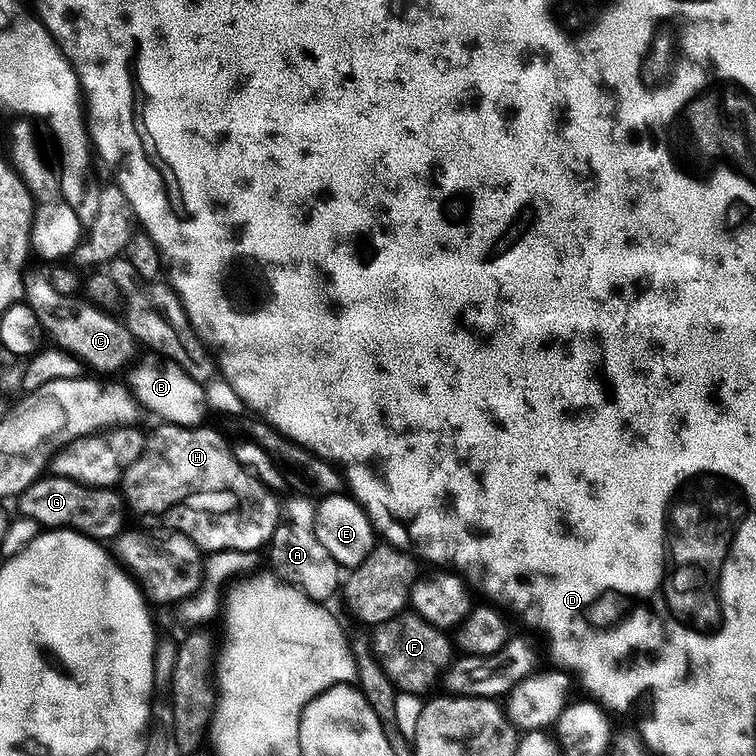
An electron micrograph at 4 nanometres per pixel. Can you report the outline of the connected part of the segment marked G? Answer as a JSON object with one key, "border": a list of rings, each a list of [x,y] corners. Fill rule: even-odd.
{"border":[[[45,474],[20,492],[18,503],[19,515],[30,518],[44,530],[70,528],[73,532],[89,536],[91,540],[112,542],[126,528],[126,505],[123,495],[115,487],[91,488],[70,478]]]}

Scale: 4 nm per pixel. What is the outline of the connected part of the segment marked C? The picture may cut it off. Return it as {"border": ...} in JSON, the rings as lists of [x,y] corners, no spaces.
{"border":[[[27,271],[23,276],[23,301],[28,304],[34,312],[36,320],[39,322],[41,331],[45,337],[55,347],[63,350],[85,367],[90,366],[98,372],[116,372],[122,369],[130,359],[133,358],[136,348],[138,349],[137,341],[134,340],[132,332],[129,331],[127,325],[120,321],[115,315],[109,312],[102,311],[95,304],[91,304],[87,299],[78,297],[77,295],[66,295],[59,293],[54,289],[51,279],[44,273]]]}

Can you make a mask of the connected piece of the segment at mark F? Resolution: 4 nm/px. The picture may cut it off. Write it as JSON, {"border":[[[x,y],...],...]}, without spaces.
{"border":[[[405,610],[400,615],[375,625],[373,632],[376,633],[372,636],[370,651],[401,692],[431,693],[431,688],[441,683],[454,660],[454,644],[449,633],[445,629],[434,627],[411,610]]]}

